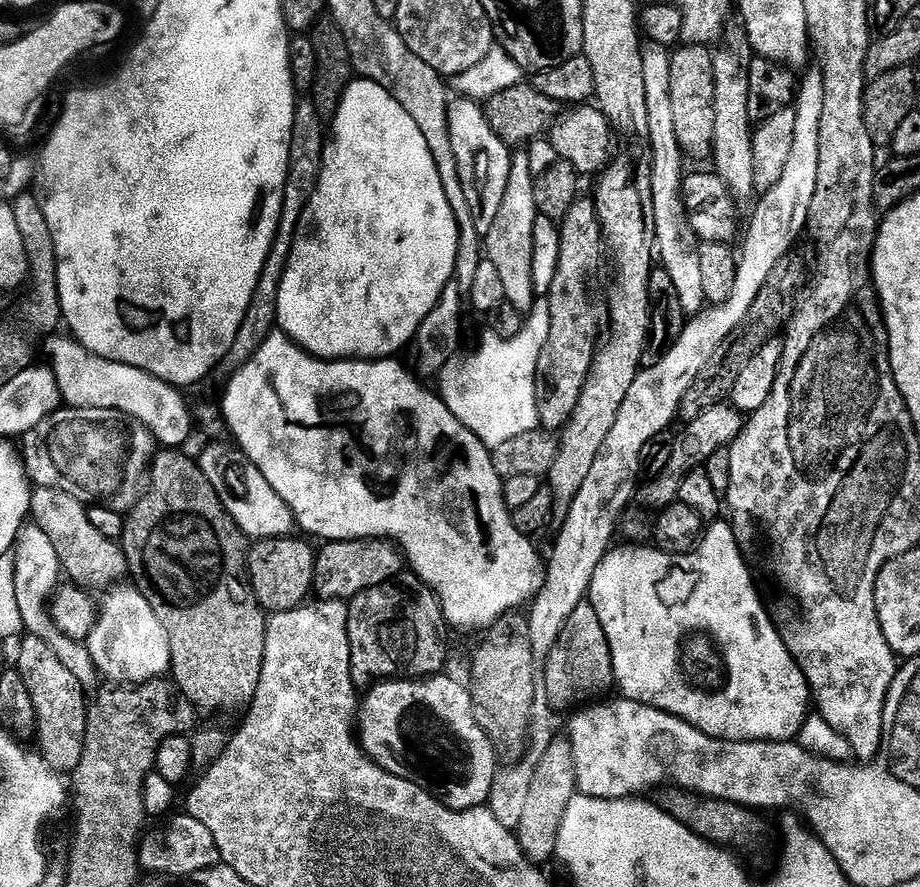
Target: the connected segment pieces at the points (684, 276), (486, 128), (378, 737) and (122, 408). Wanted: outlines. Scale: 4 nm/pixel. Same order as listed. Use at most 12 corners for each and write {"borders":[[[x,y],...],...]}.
{"borders":[[[642,47],[659,263],[703,312],[701,241],[684,209],[672,52]],[[475,100],[448,121],[474,230],[501,209],[513,153]],[[448,674],[373,683],[354,721],[382,770],[456,812],[498,753]],[[45,339],[69,409],[121,412],[168,450],[194,416],[181,389],[134,366]]]}

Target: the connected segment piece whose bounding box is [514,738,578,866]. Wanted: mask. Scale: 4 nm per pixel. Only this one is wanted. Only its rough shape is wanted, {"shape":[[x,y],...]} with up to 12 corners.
{"shape":[[557,738],[514,830],[532,864],[555,857],[577,794],[572,745]]}

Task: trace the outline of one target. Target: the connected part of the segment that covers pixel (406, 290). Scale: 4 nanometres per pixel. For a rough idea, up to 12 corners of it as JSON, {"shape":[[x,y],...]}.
{"shape":[[353,79],[278,290],[321,360],[411,345],[460,227],[418,122]]}

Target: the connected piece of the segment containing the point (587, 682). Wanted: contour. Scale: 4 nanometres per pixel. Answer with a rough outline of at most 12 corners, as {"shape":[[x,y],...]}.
{"shape":[[590,602],[553,651],[542,691],[580,710],[616,684],[610,642]]}

